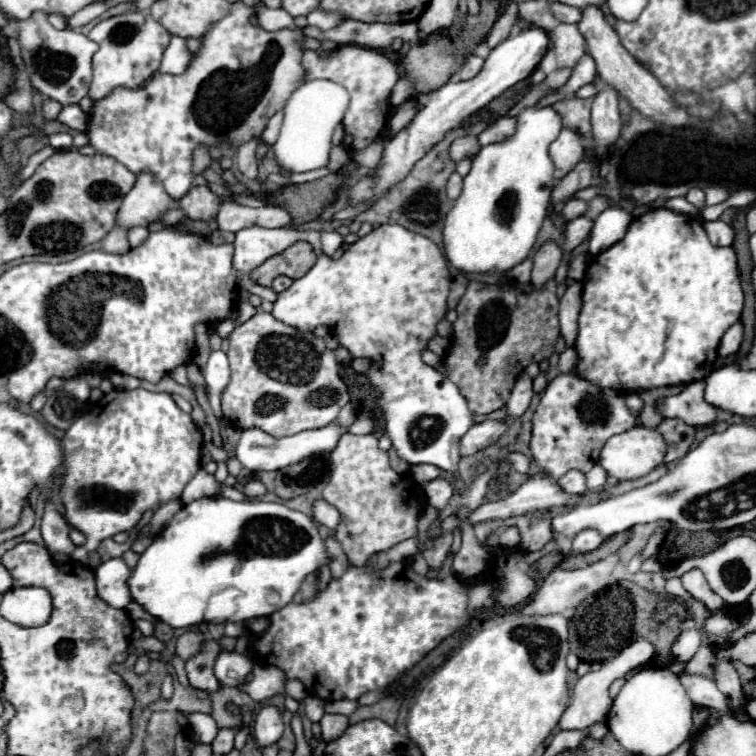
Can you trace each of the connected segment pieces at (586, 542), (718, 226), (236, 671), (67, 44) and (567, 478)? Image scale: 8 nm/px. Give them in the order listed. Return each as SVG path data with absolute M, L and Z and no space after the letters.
M583 530L579 532L575 538L573 538L573 546L571 546L571 552L573 554L587 554L595 548L599 548L599 544L603 542L603 536L595 530Z
M715 220L715 222L705 222L703 224L711 244L715 246L731 246L735 240L735 230L731 224L723 222L723 220Z
M225 650L215 662L215 676L223 686L239 688L251 670L253 670L253 662L239 652Z
M33 12L29 20L13 22L19 26L19 44L31 86L37 88L43 96L61 102L63 106L77 104L83 96L87 96L93 72L91 58L97 52L97 44L75 30L53 28L43 12Z
M569 470L565 476L561 476L557 480L557 484L561 486L563 492L569 492L569 494L585 494L587 492L585 474L581 474L579 470Z

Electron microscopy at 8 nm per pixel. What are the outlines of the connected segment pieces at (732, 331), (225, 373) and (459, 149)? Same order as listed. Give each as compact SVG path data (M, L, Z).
M737 322L723 334L721 344L719 344L719 356L725 358L725 356L731 356L731 354L737 354L741 340L743 340L743 326L741 326L741 322Z
M217 350L217 352L211 352L209 360L207 360L207 366L203 368L203 376L205 376L205 382L207 382L207 388L209 388L209 402L211 402L211 408L215 412L215 416L218 420L221 419L221 392L225 390L225 386L229 384L229 362L227 362L227 354Z
M467 136L467 138L459 138L459 140L455 140L453 142L453 146L451 146L451 158L455 160L455 162L459 162L461 158L465 158L465 156L475 156L477 152L479 152L479 144L477 144L477 138L473 138L473 136Z

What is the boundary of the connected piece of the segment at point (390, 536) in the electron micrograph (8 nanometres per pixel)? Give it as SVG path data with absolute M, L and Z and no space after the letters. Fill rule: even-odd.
M375 434L341 436L337 448L331 452L331 480L323 490L323 500L341 512L335 538L353 566L365 566L371 554L415 538L419 510L425 504L421 488L389 466L387 452L379 448Z

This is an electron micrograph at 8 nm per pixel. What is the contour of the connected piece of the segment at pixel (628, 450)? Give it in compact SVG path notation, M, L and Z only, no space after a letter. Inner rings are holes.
M633 426L631 430L611 436L607 440L607 444L601 450L599 456L599 464L605 468L605 472L609 476L615 476L617 480L635 480L641 478L645 474L649 474L655 466L663 464L663 456L665 456L665 440L663 436L653 428L645 428L645 426Z

